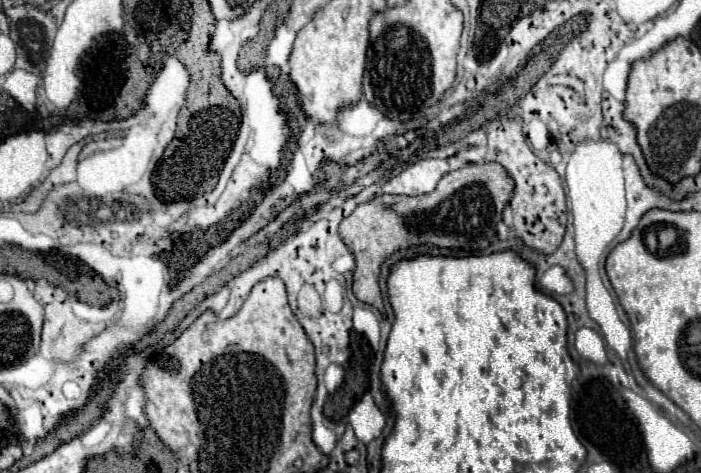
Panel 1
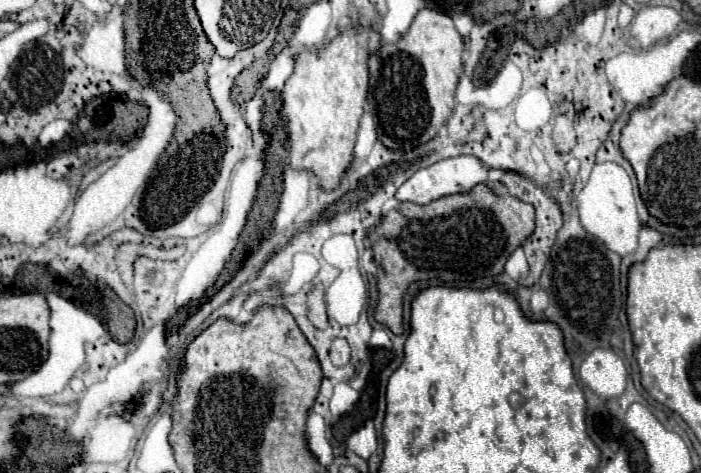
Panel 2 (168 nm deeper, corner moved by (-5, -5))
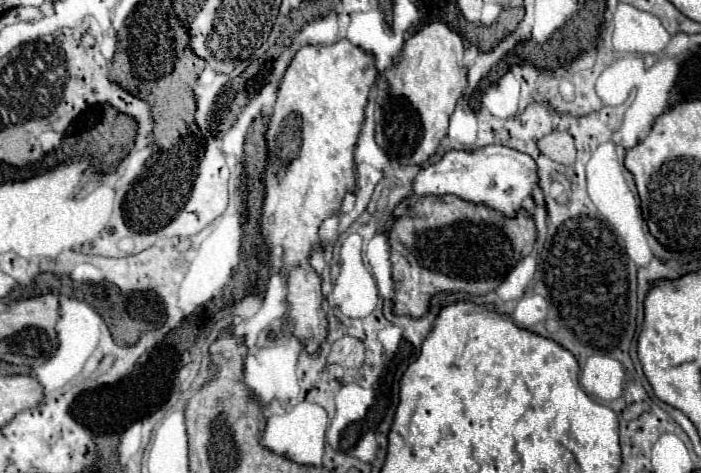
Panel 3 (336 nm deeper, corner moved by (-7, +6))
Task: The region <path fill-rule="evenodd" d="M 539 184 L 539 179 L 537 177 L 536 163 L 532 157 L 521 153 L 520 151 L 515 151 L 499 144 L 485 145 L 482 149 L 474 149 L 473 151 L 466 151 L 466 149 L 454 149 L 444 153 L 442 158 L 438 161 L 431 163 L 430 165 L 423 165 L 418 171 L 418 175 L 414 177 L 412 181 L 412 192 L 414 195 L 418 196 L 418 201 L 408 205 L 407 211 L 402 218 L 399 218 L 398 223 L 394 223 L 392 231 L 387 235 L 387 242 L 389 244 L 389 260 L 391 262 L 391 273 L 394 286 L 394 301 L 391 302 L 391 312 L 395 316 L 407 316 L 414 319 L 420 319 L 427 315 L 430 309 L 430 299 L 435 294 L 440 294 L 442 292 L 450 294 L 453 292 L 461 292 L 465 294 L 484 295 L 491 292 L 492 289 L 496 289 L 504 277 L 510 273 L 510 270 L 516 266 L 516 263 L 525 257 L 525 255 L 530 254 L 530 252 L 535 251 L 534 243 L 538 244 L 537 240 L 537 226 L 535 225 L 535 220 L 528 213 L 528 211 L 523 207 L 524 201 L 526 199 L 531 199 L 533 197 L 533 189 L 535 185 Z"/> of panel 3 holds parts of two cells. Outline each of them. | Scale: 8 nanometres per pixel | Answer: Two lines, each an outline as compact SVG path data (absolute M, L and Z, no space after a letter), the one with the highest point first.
M499 144L485 145L482 149L466 151L454 149L430 165L423 165L412 181L416 196L458 195L466 201L492 207L513 217L526 199L533 197L533 189L539 184L536 163L532 157Z
M425 195L418 196L418 201L408 205L407 211L398 223L394 223L392 231L387 235L389 244L389 260L394 286L394 301L391 312L395 316L407 316L420 319L430 309L430 299L442 292L450 294L484 295L496 289L516 263L535 251L538 244L535 220L524 208L518 209L513 217L492 209L484 204L473 203L458 195Z

